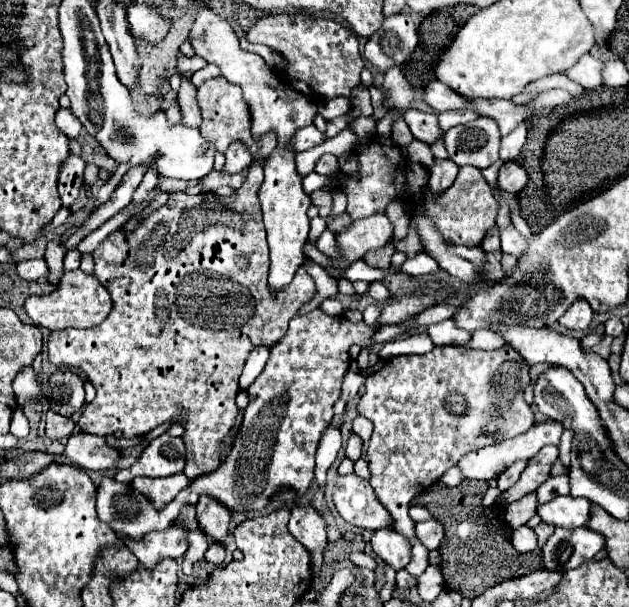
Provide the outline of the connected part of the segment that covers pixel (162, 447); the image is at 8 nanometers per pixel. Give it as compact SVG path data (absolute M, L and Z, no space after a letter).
M162 433L160 437L152 439L148 447L142 451L138 461L126 469L124 473L116 473L118 483L130 483L138 475L146 477L170 477L184 469L184 441L178 437L170 437Z

